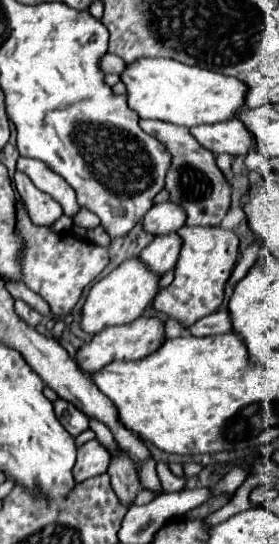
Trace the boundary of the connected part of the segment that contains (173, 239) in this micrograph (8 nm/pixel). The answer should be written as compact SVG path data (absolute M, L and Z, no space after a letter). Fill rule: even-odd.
M170 232L164 236L156 236L140 254L140 258L144 260L144 264L154 270L154 272L168 272L176 260L178 260L178 252L182 248L182 238L178 236L178 232Z

